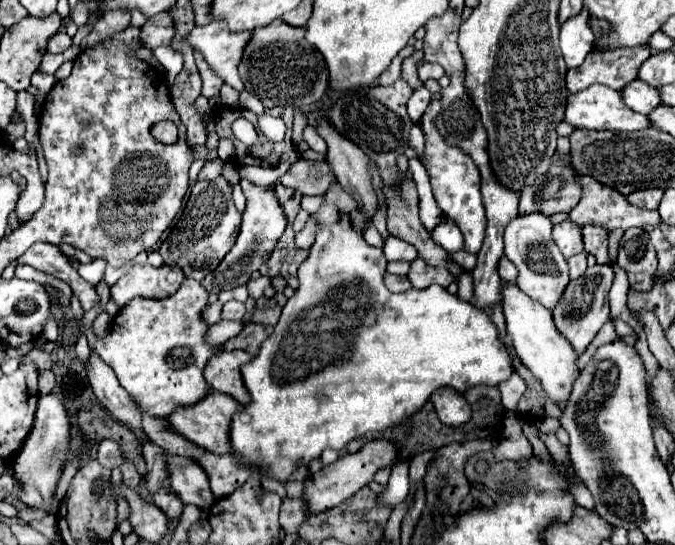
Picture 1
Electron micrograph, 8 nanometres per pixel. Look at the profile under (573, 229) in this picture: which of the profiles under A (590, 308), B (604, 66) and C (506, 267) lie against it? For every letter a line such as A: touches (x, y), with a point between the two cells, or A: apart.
A: apart
B: apart
C: apart

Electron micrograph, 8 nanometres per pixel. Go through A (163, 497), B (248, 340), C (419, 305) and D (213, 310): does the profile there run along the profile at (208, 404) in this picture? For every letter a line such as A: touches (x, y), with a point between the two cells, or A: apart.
A: apart
B: apart
C: touches (230, 428)
D: apart

